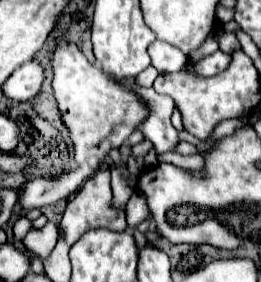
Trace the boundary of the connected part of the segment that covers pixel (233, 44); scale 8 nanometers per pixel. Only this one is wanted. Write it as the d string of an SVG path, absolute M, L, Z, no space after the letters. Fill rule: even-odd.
M223 32L223 34L219 36L219 50L221 50L221 52L231 54L231 52L235 52L235 50L239 50L239 48L241 48L241 46L239 46L235 34L231 34L231 32Z

